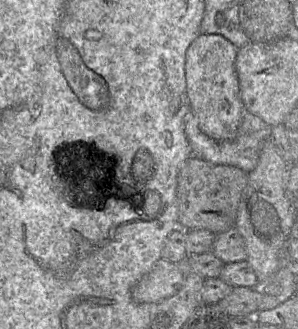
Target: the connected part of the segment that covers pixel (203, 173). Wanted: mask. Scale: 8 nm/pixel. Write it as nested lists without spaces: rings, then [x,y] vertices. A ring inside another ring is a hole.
[[[190,156],[178,176],[178,220],[185,230],[205,229],[219,234],[235,227],[237,209],[248,181],[248,172],[229,166],[209,163]]]

